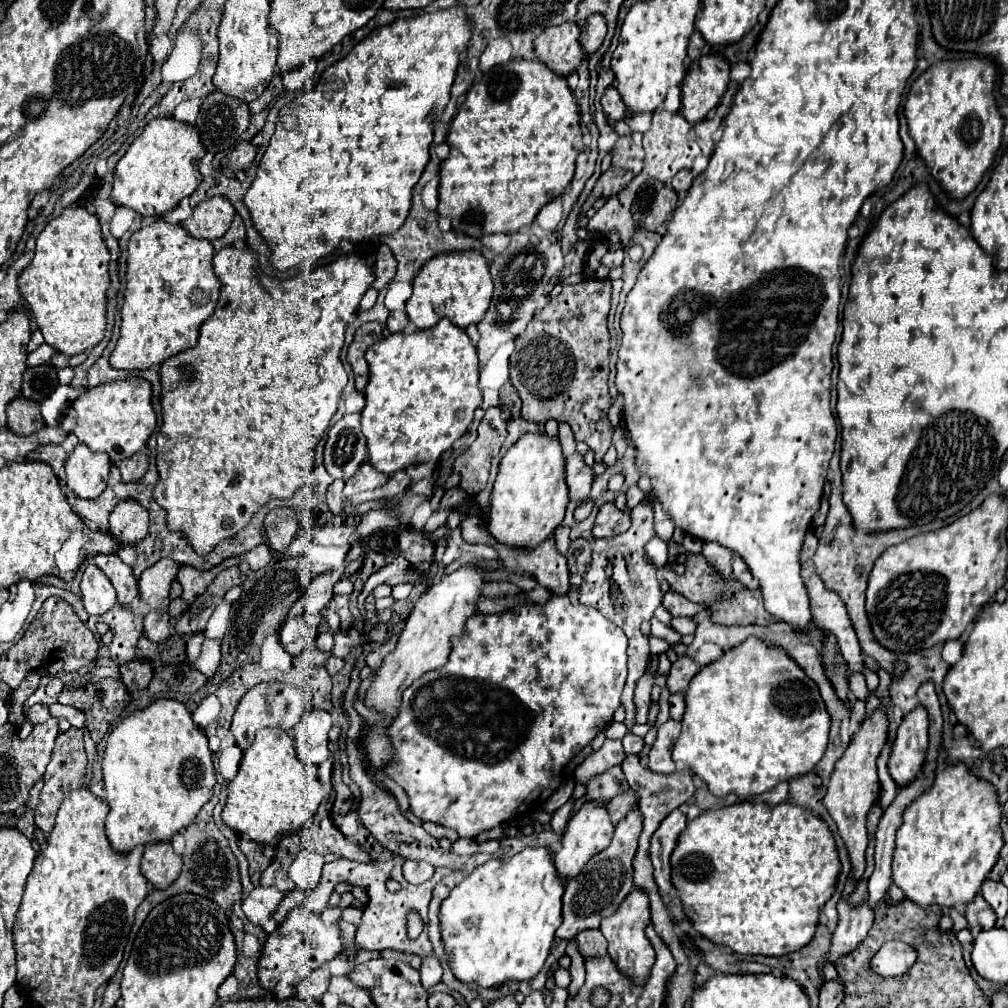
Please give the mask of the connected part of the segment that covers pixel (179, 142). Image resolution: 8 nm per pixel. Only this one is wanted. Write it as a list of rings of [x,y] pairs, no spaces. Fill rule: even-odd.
[[[173,116],[153,118],[137,136],[125,156],[115,168],[113,202],[119,206],[133,208],[141,216],[161,218],[165,212],[173,210],[181,198],[191,196],[201,184],[203,176],[199,164],[207,154],[199,130],[193,124],[179,122]]]

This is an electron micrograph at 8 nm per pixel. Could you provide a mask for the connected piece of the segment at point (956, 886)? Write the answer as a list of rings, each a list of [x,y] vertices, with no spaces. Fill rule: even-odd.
[[[963,762],[947,764],[943,770],[935,772],[931,788],[919,794],[909,808],[903,812],[903,822],[897,828],[895,852],[893,852],[893,882],[903,890],[905,898],[913,900],[919,906],[939,904],[943,908],[965,906],[973,900],[989,870],[999,858],[1003,848],[1001,836],[1001,804],[997,800],[995,786],[987,780],[975,776]]]

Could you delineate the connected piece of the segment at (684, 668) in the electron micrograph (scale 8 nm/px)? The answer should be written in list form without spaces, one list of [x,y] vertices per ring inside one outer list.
[[[681,656],[677,658],[673,664],[671,664],[671,670],[669,670],[669,678],[667,678],[667,688],[673,692],[685,692],[691,678],[701,670],[701,666],[689,658],[689,656]]]

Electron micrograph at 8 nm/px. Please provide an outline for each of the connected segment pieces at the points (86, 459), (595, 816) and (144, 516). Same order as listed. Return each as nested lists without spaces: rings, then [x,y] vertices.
[[[77,444],[65,462],[65,482],[79,498],[97,498],[107,486],[109,468],[107,454],[97,454],[85,444]]]
[[[589,800],[585,802],[577,812],[573,812],[565,834],[561,838],[563,848],[555,854],[555,864],[557,864],[557,872],[563,878],[573,878],[577,876],[577,872],[581,872],[581,868],[589,862],[589,858],[593,858],[597,852],[605,850],[609,846],[613,834],[613,824],[611,824],[611,816],[607,810],[607,802],[603,800]]]
[[[137,500],[117,504],[109,518],[109,534],[121,544],[135,544],[149,532],[149,512]]]

